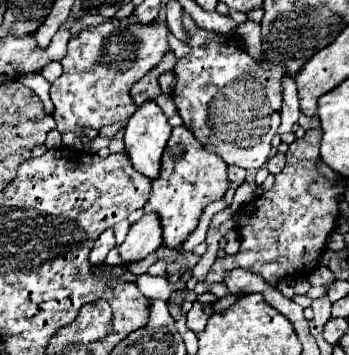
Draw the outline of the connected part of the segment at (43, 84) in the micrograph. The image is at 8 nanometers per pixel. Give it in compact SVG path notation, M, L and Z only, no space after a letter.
M30 73L18 79L20 83L32 89L35 94L39 96L44 106L44 113L52 115L54 112L54 105L50 99L49 91L50 84L40 75L40 73Z

